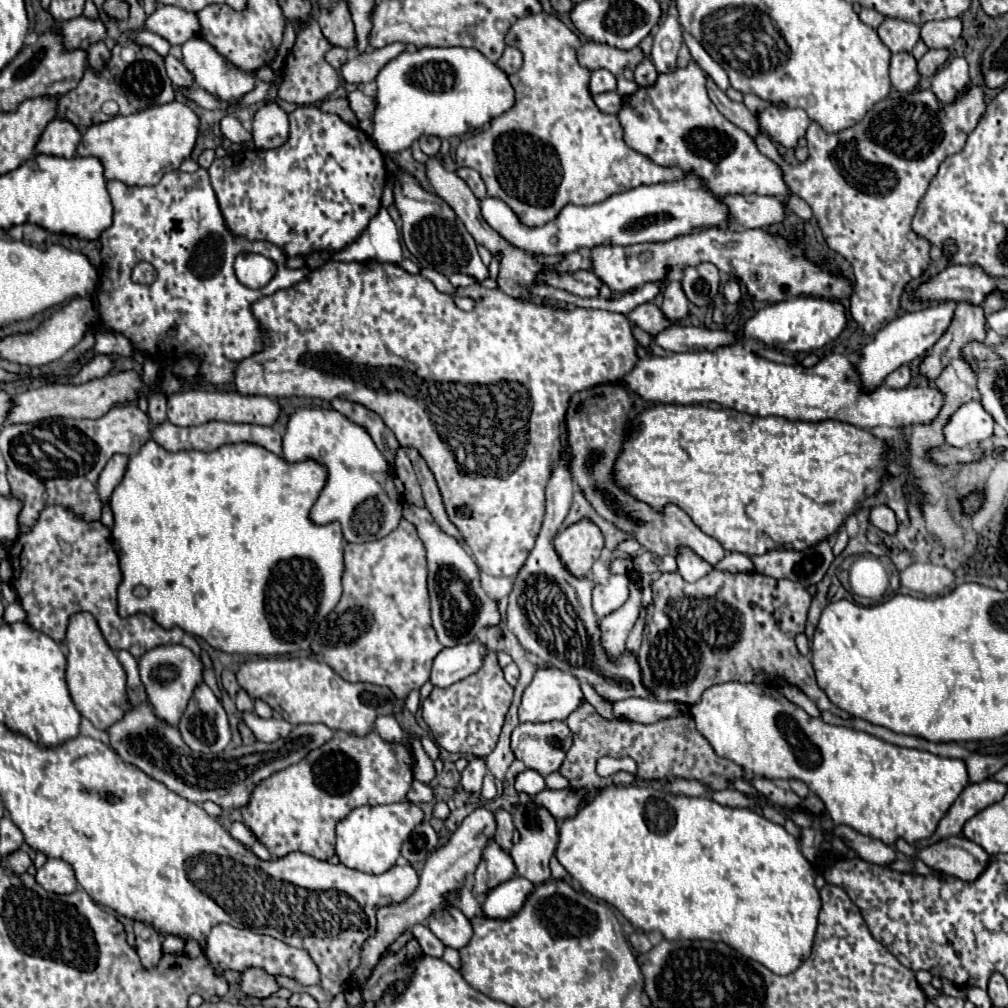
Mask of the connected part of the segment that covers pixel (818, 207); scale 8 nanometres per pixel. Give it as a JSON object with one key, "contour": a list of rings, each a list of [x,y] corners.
{"contour":[[[970,84],[950,104],[944,102],[938,104],[938,98],[934,96],[932,90],[888,96],[876,102],[860,122],[842,132],[828,134],[818,124],[812,122],[806,130],[808,158],[806,162],[796,166],[780,158],[778,150],[774,148],[774,144],[766,134],[760,134],[754,140],[758,150],[782,170],[782,178],[788,190],[798,194],[812,208],[814,218],[818,220],[822,236],[828,242],[828,246],[834,252],[842,254],[852,264],[856,286],[850,298],[850,314],[866,336],[876,334],[896,318],[900,308],[898,300],[904,286],[928,268],[930,244],[912,232],[910,222],[916,214],[920,198],[926,194],[928,184],[936,176],[938,166],[944,162],[944,158],[964,148],[968,132],[976,128],[984,110],[986,110],[984,90],[978,84]]]}

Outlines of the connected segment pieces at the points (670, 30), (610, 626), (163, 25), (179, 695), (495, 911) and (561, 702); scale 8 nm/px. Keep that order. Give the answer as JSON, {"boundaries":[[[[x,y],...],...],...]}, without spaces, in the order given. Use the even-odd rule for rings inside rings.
{"boundaries":[[[[674,2],[668,10],[668,16],[658,24],[658,28],[654,30],[654,42],[652,42],[652,62],[656,66],[656,70],[660,74],[664,72],[672,72],[672,68],[676,68],[676,56],[680,50],[680,22],[676,16],[676,8]]],[[[630,580],[630,596],[628,600],[614,612],[610,612],[608,616],[604,616],[600,620],[600,628],[602,628],[602,640],[604,640],[604,648],[608,648],[610,656],[620,656],[620,652],[624,652],[624,642],[628,632],[632,630],[638,612],[640,612],[640,586],[636,580]]],[[[158,6],[144,22],[146,30],[162,36],[172,46],[184,44],[184,40],[198,36],[200,24],[196,24],[194,12],[184,12],[176,6]]],[[[180,644],[152,648],[140,658],[140,678],[146,686],[148,698],[156,708],[156,714],[164,716],[164,720],[168,720],[168,724],[172,726],[178,726],[178,720],[184,714],[194,688],[202,682],[202,672],[204,664],[200,662],[200,658],[190,648]]],[[[514,876],[496,888],[488,890],[482,902],[482,910],[492,918],[510,918],[520,904],[524,904],[524,896],[532,892],[534,884],[522,876]]],[[[558,668],[536,670],[532,682],[522,692],[522,702],[518,708],[520,722],[550,722],[550,720],[566,720],[570,712],[574,712],[582,702],[582,690],[578,686],[578,678],[572,674],[564,674]]]]}

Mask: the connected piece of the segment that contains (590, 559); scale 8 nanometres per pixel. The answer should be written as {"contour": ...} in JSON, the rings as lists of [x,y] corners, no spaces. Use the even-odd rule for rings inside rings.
{"contour":[[[582,518],[560,530],[554,546],[566,568],[574,576],[586,576],[592,564],[600,558],[600,552],[604,548],[604,536],[592,520]]]}

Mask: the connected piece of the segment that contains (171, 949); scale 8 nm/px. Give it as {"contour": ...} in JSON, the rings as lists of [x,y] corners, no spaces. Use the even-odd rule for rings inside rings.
{"contour":[[[167,935],[162,942],[162,952],[169,954],[180,954],[183,952],[185,941],[178,936]]]}

